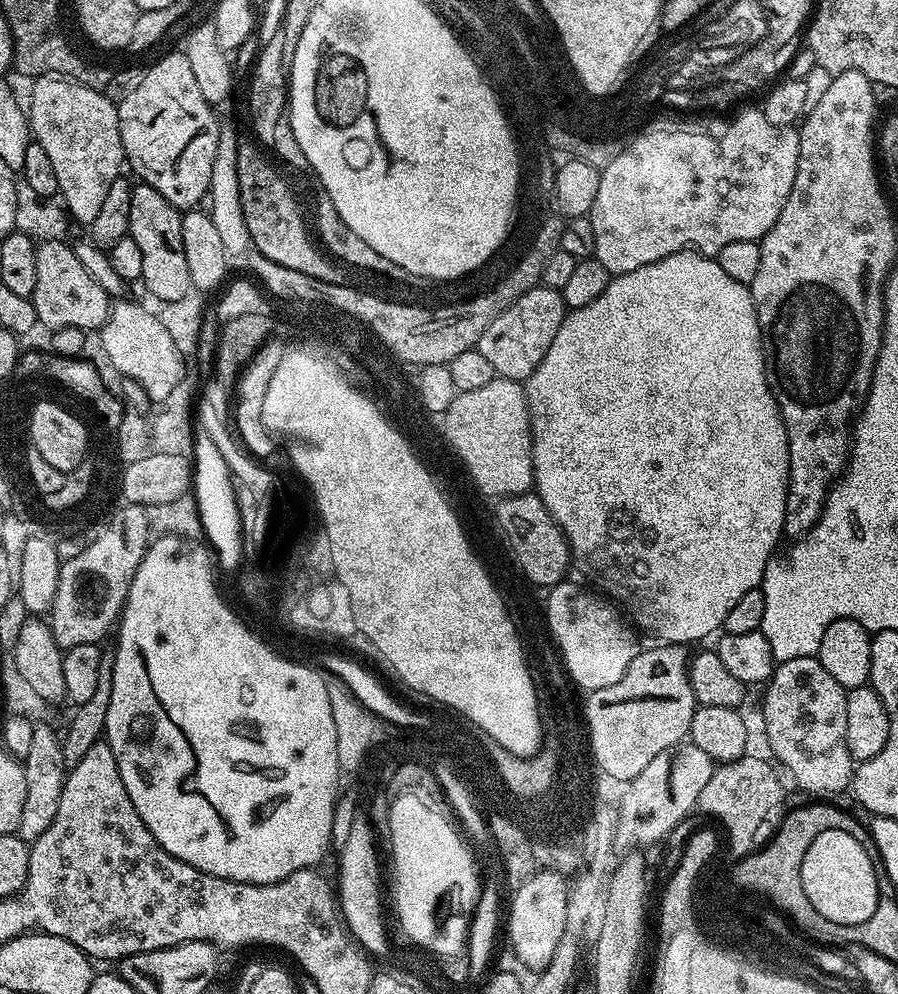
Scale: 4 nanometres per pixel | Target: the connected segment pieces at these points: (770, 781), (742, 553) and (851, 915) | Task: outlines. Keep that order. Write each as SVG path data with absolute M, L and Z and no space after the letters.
M745 754L740 760L735 760L729 764L719 765L713 771L710 782L702 789L702 794L698 794L699 811L704 811L706 815L713 816L716 820L724 823L724 828L728 831L728 840L732 843L733 857L749 856L752 852L757 852L763 848L768 840L776 833L776 828L780 821L784 819L785 806L784 796L786 785L776 777L776 772L764 760L759 760L753 754Z
M689 250L675 252L621 276L612 276L606 290L602 290L590 306L574 308L567 313L541 364L526 381L528 412L532 415L535 495L564 531L573 561L584 567L585 574L597 584L595 587L605 588L609 597L625 600L631 623L641 633L649 632L664 644L689 646L695 640L706 639L711 632L719 633L726 614L730 614L738 598L742 598L746 590L761 587L768 561L775 553L772 551L784 536L788 431L776 399L772 397L772 387L768 385L765 359L756 304L752 301L749 285L734 282L715 258Z
M828 828L820 832L818 838L810 842L806 858L802 858L802 871L805 873L804 889L809 909L825 912L830 917L832 926L866 922L882 899L869 855L866 854L866 850L862 850L862 842L858 842L858 838L854 838L854 834L850 834L846 828Z

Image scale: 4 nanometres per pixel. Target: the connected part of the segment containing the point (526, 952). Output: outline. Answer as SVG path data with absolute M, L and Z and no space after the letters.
M536 870L523 881L524 884L512 896L512 909L506 912L506 928L512 939L510 948L528 968L543 970L554 955L566 926L566 906L569 881L553 870Z

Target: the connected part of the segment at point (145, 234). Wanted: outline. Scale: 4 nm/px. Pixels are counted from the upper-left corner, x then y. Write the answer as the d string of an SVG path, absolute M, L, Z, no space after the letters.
M140 182L133 187L130 194L128 235L134 238L138 251L142 253L142 274L140 279L144 280L146 288L160 301L178 302L188 292L193 291L190 269L186 266L186 250L182 250L181 215L181 209L176 208L170 202L166 202L166 198L162 198L162 194L158 194L158 190L154 190L154 186Z

